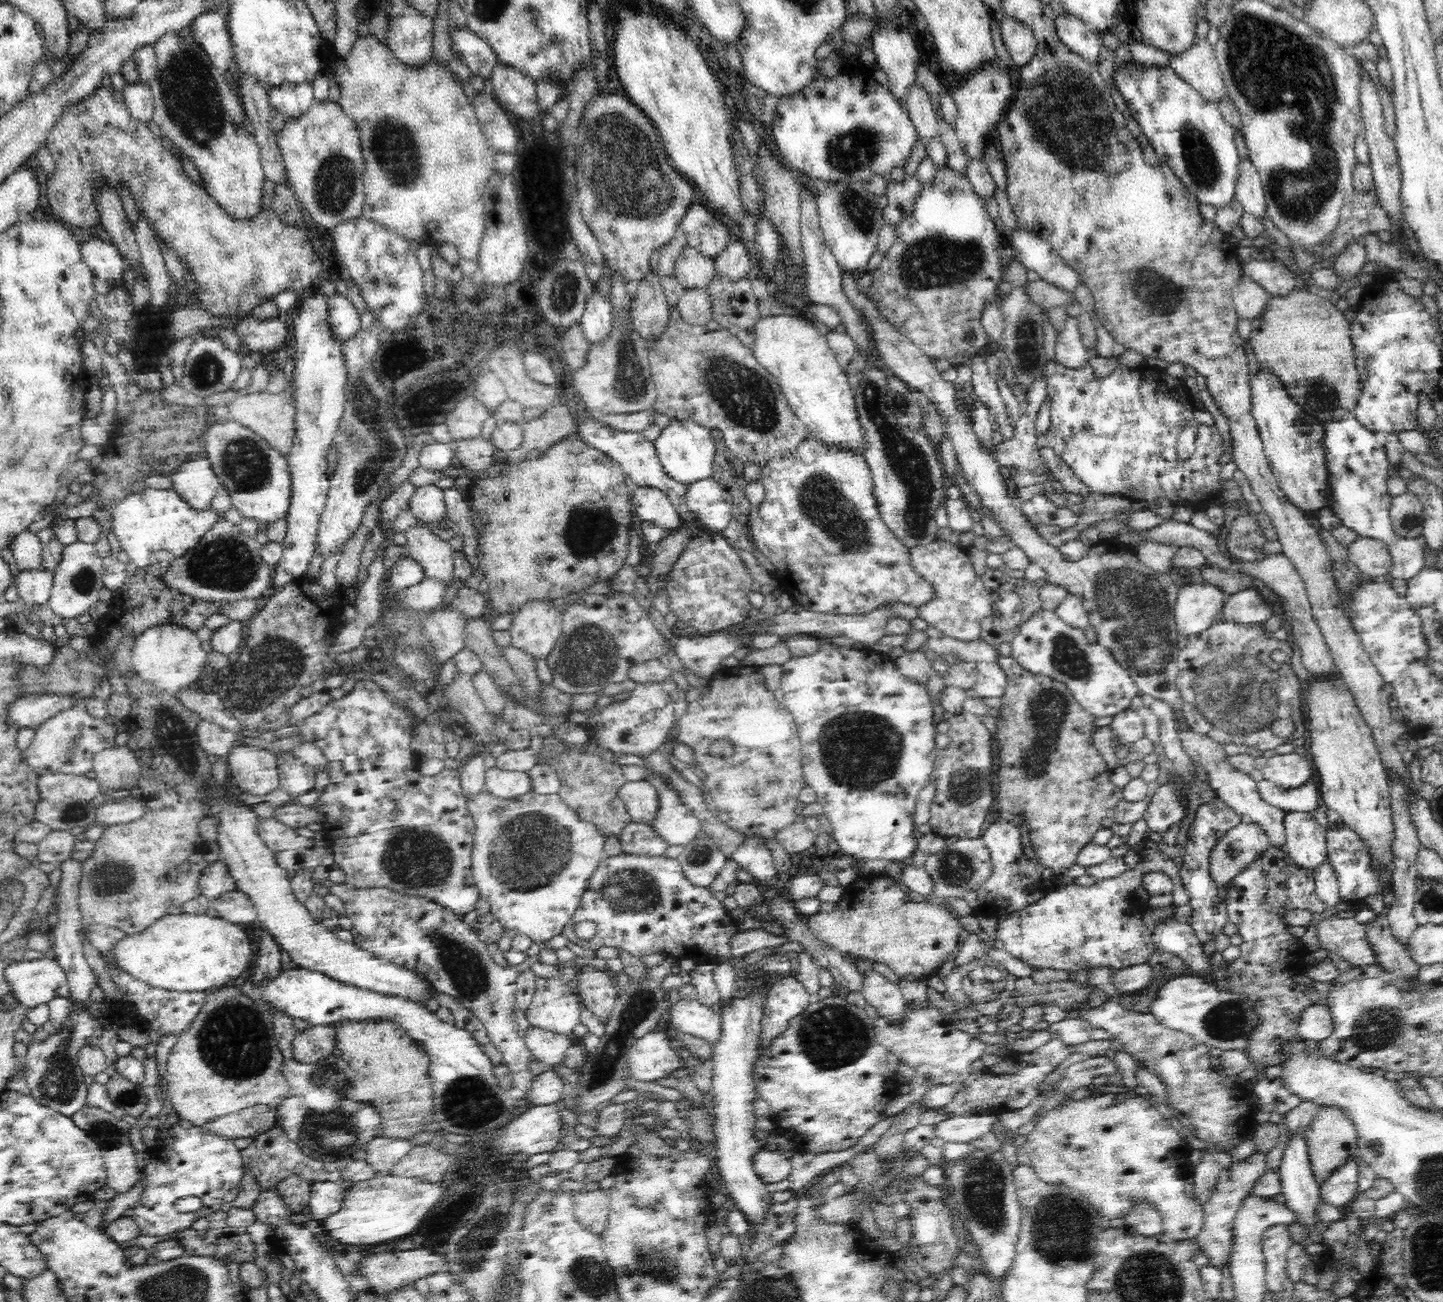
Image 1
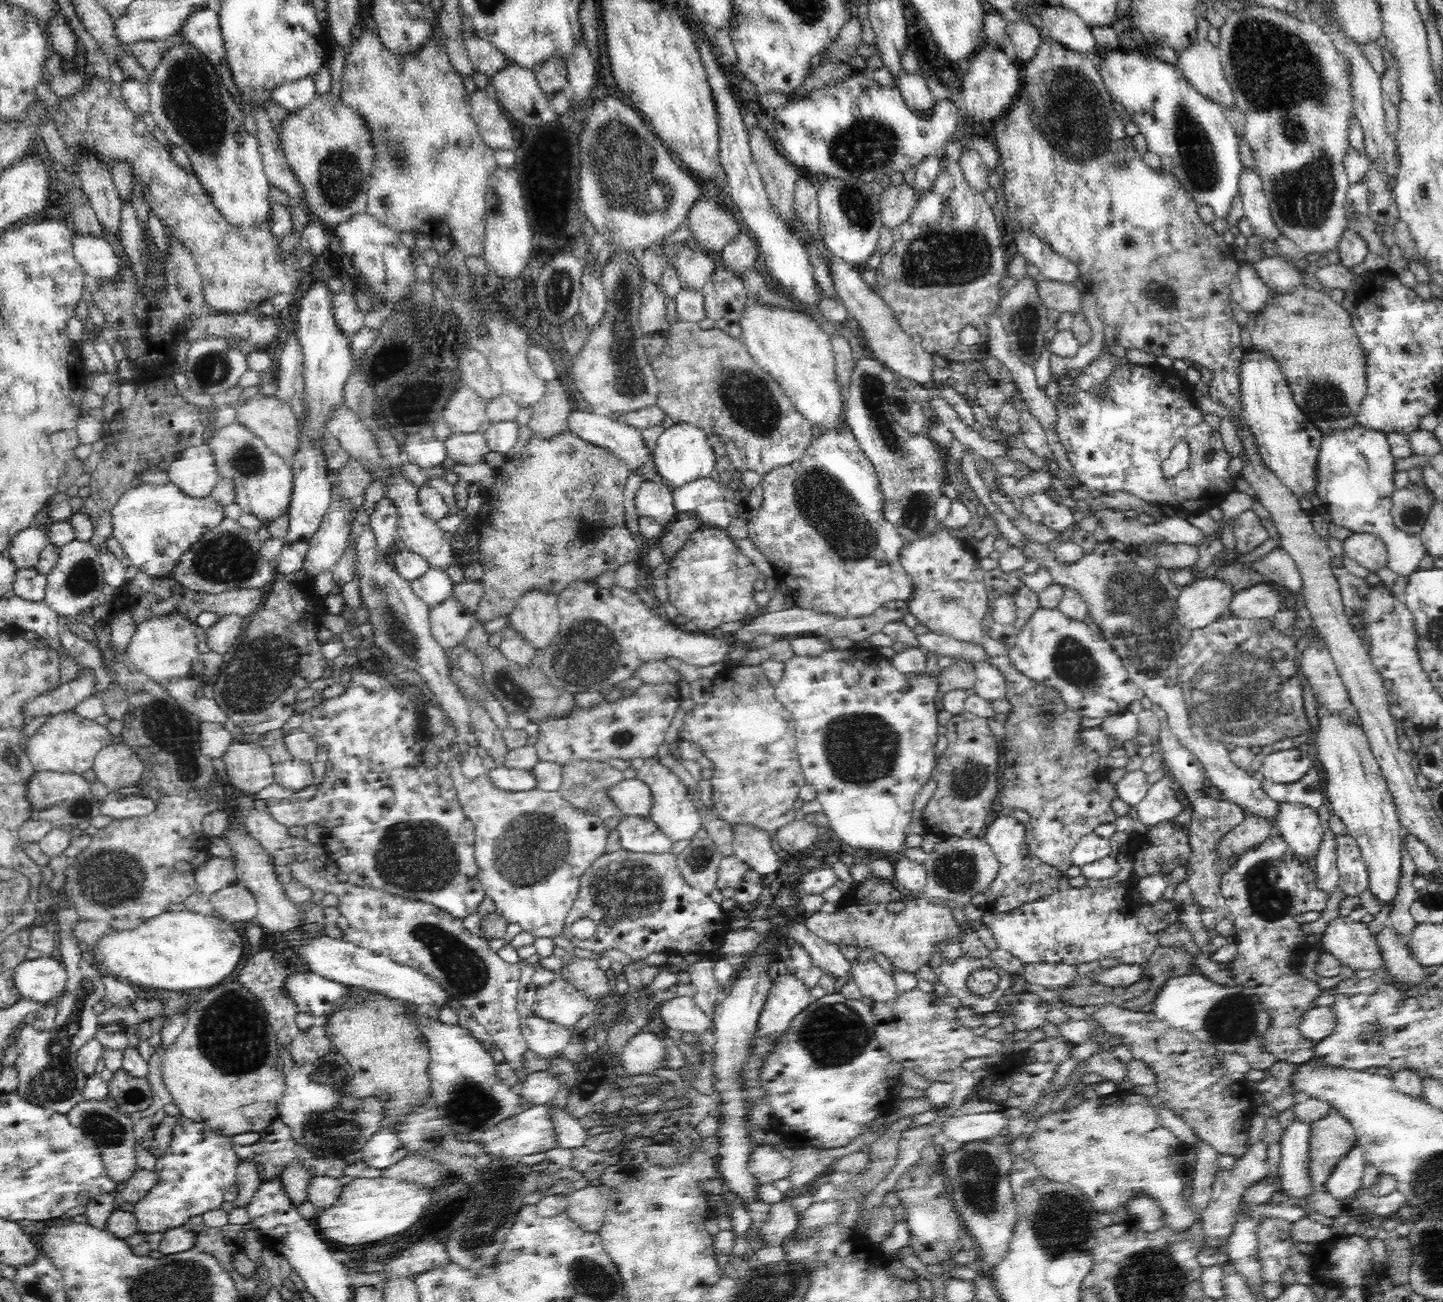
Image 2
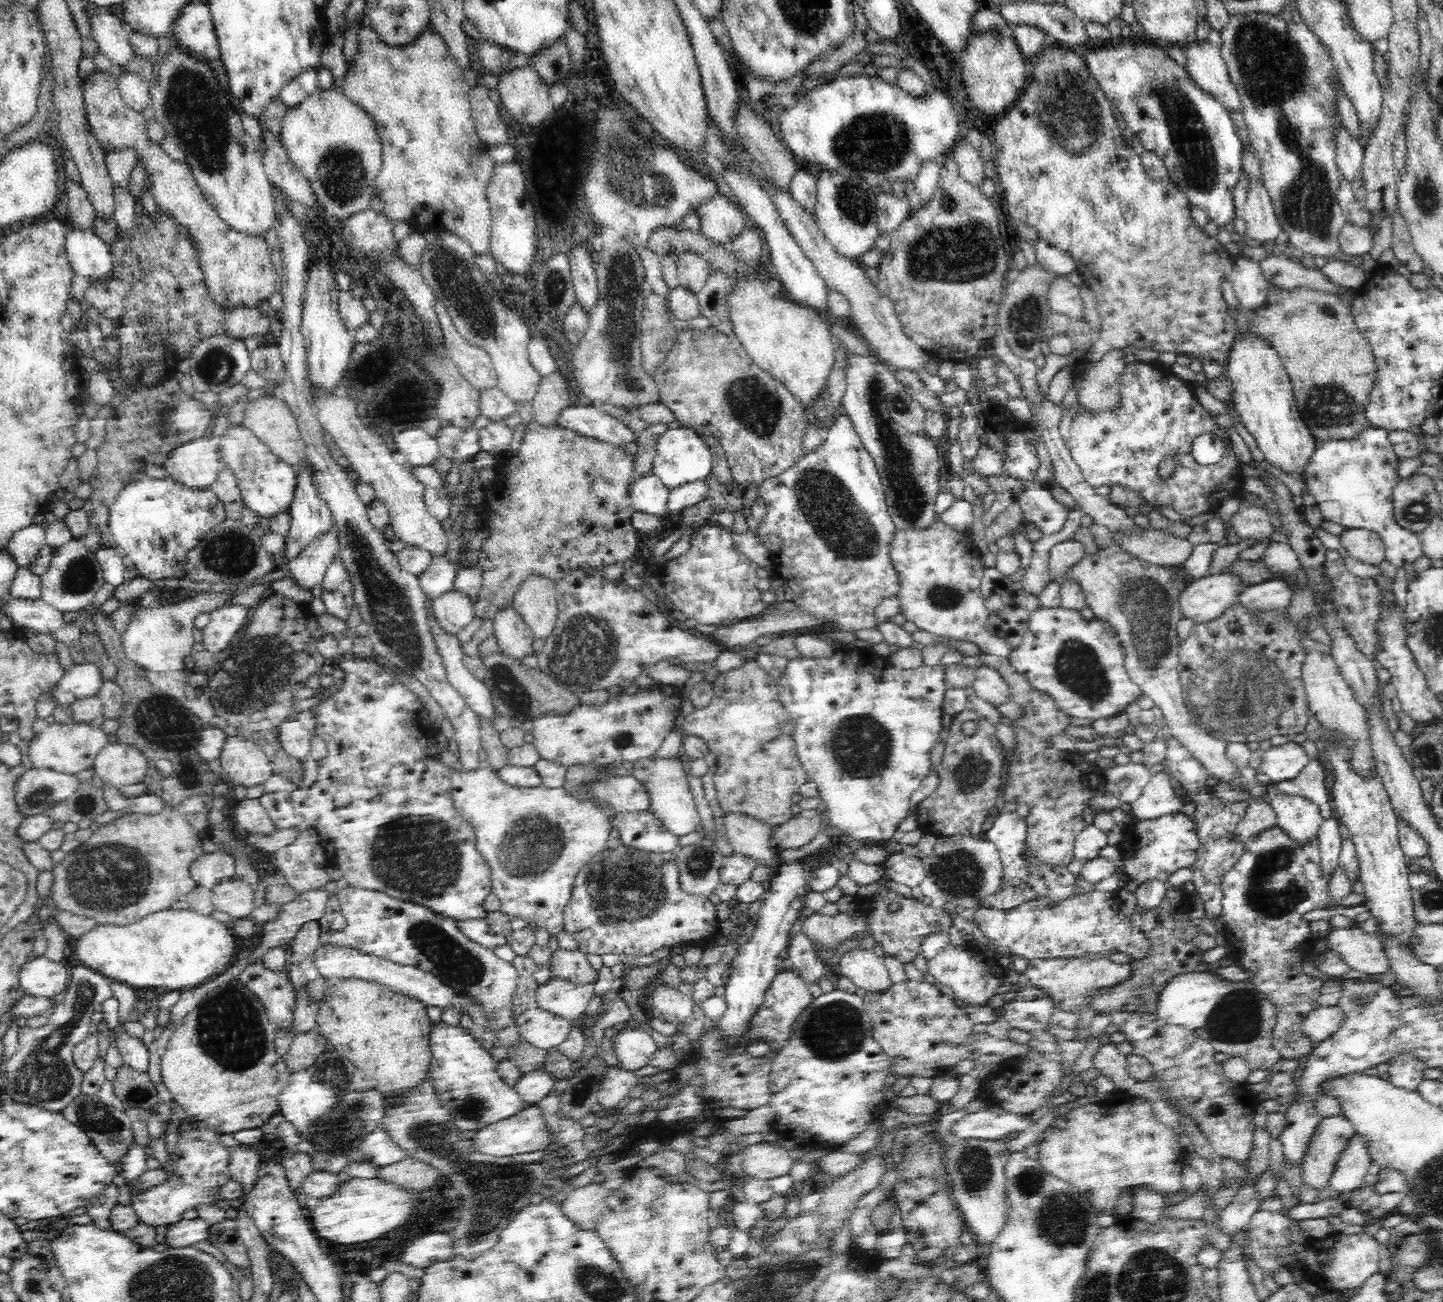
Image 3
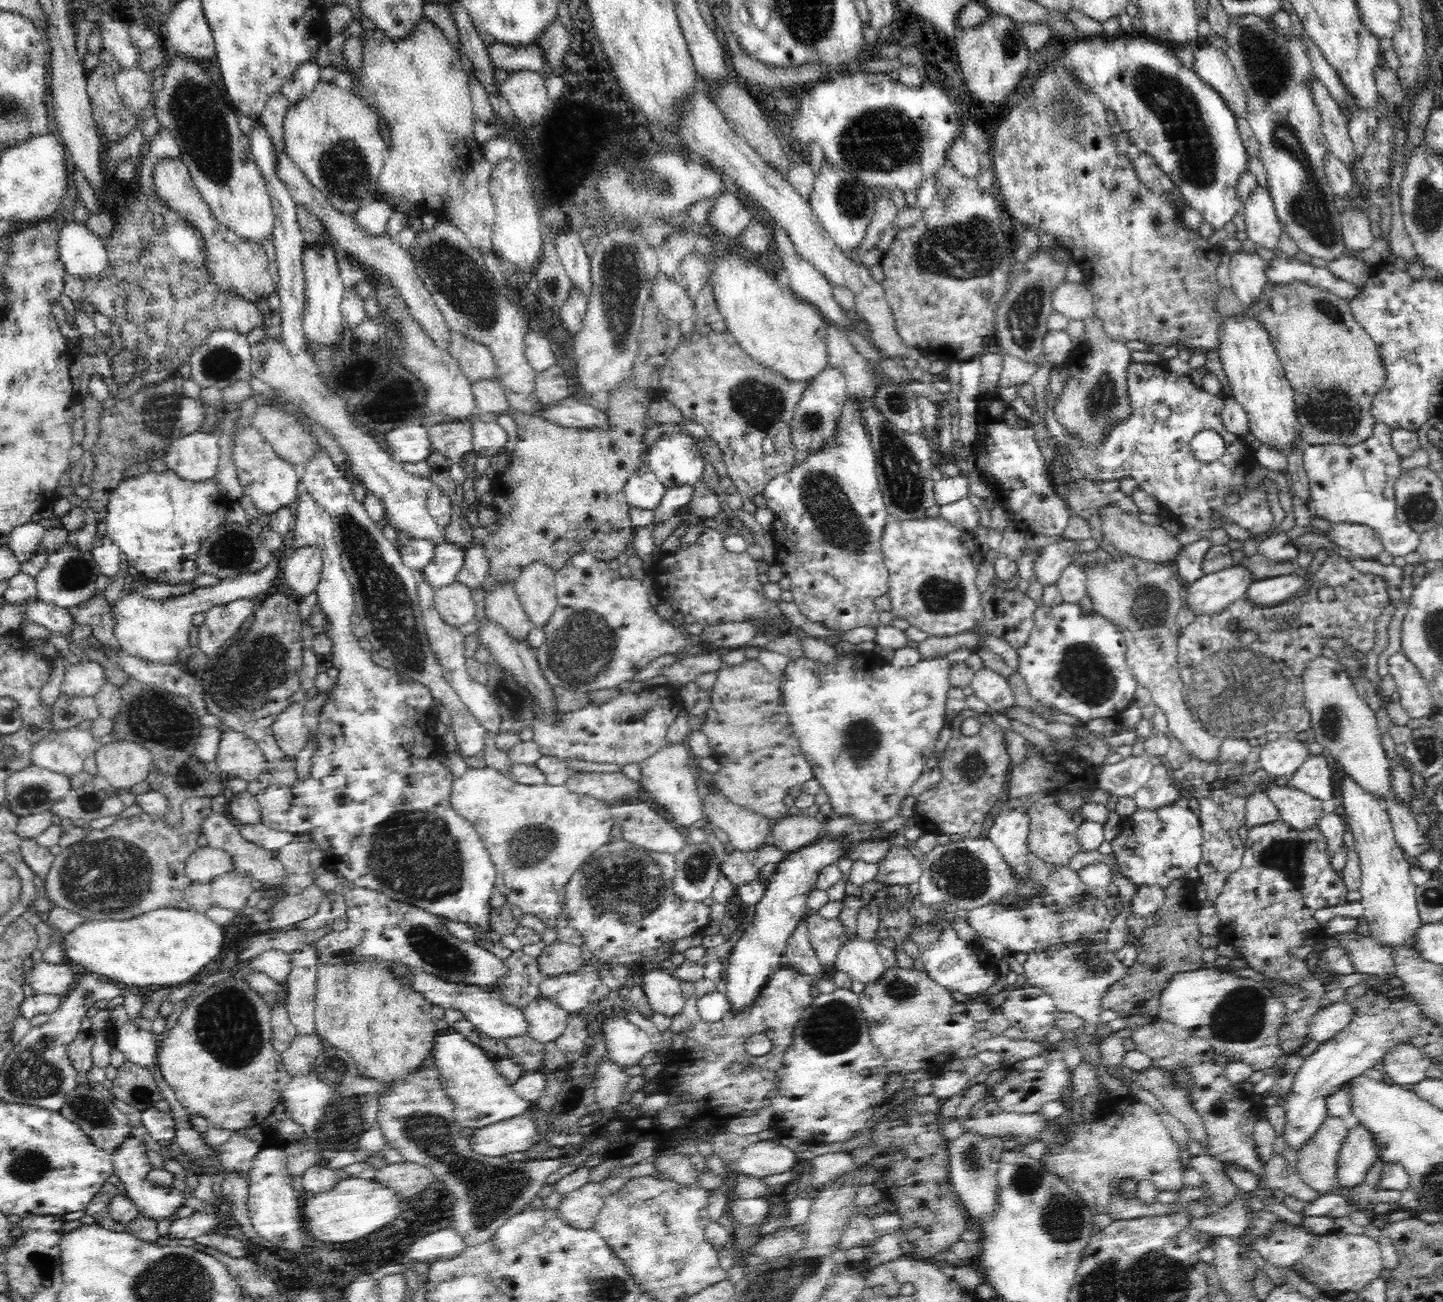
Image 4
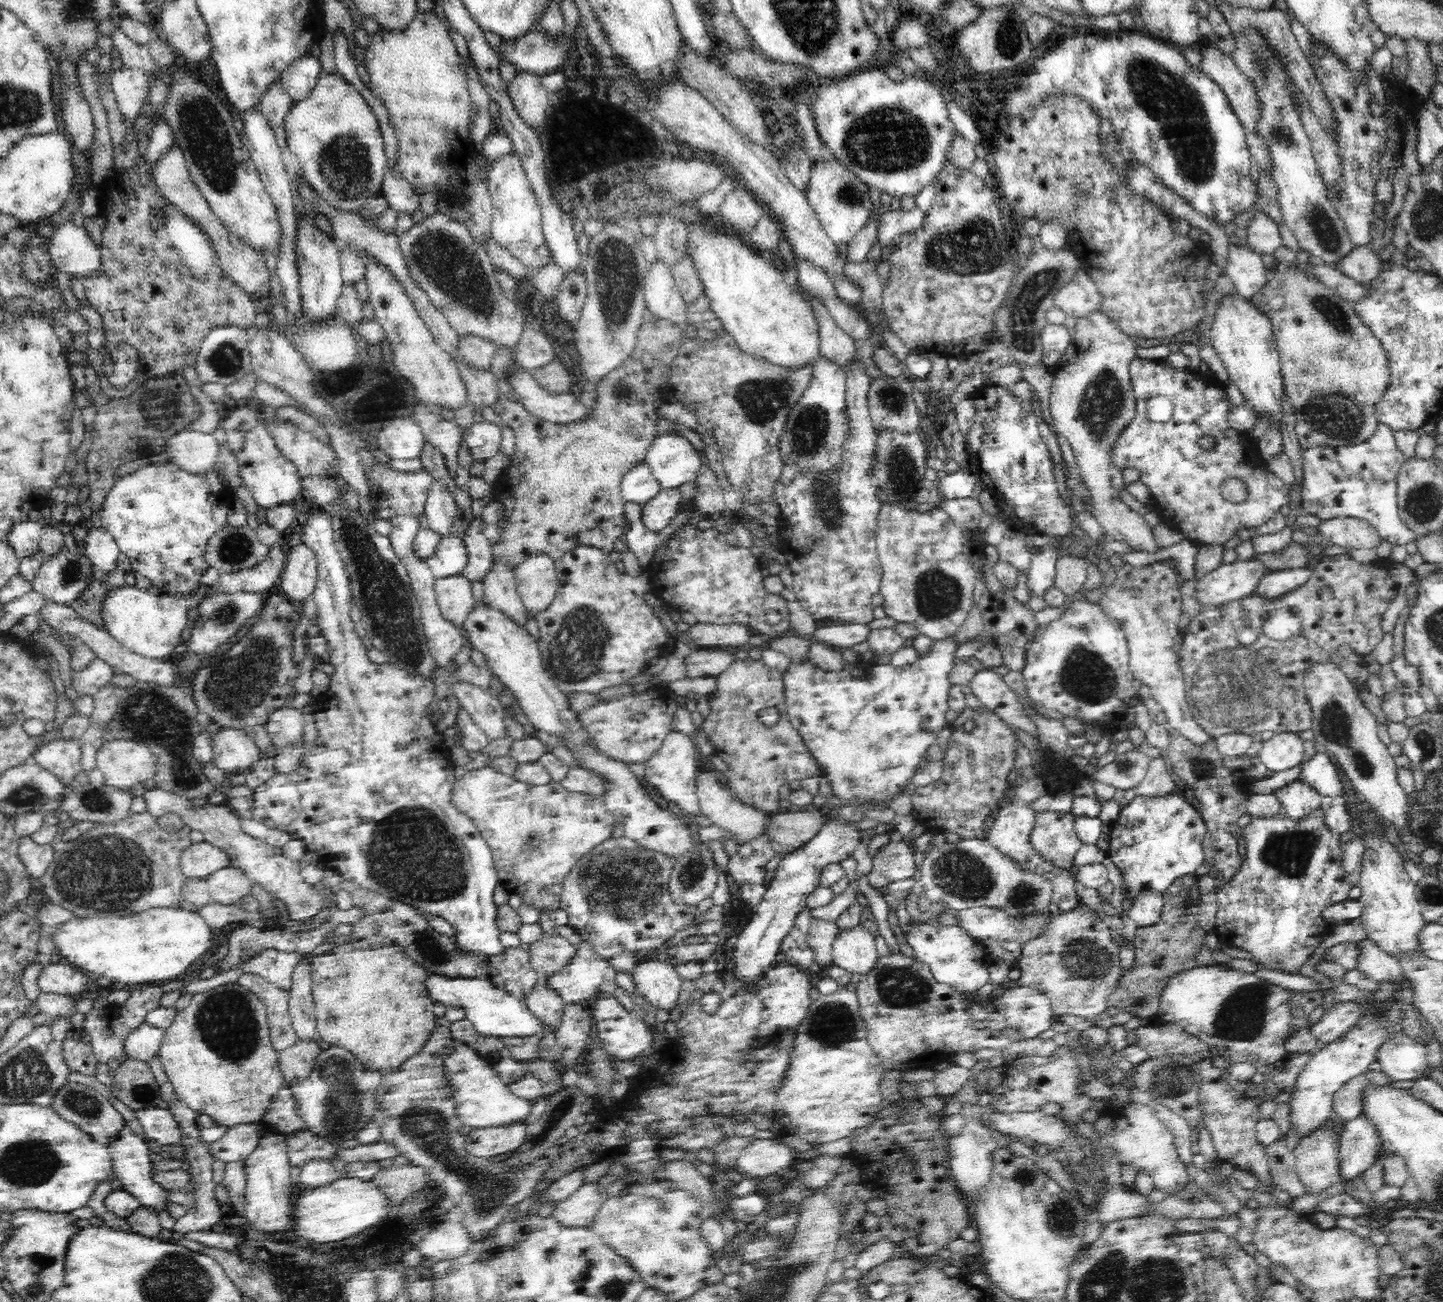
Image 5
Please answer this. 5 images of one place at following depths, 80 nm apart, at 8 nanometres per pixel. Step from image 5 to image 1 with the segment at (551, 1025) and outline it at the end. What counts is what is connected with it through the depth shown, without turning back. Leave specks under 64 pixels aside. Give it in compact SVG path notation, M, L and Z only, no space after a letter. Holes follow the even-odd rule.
M529 1028L525 1044L536 1062L556 1067L566 1060L567 1051L574 1042L563 1035L538 1031L538 1028Z

